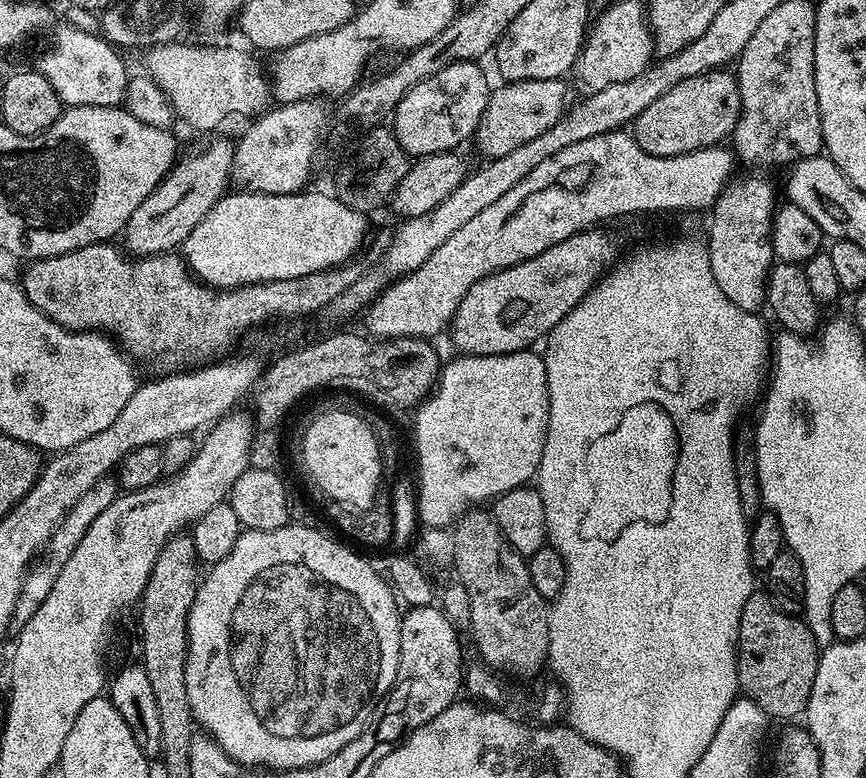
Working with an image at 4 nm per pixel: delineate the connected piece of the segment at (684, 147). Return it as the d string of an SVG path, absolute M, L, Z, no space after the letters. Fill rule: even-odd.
M728 70L706 72L703 76L686 78L666 94L650 102L631 125L636 144L655 156L690 154L694 150L723 145L736 129L742 110L740 87L735 75Z

